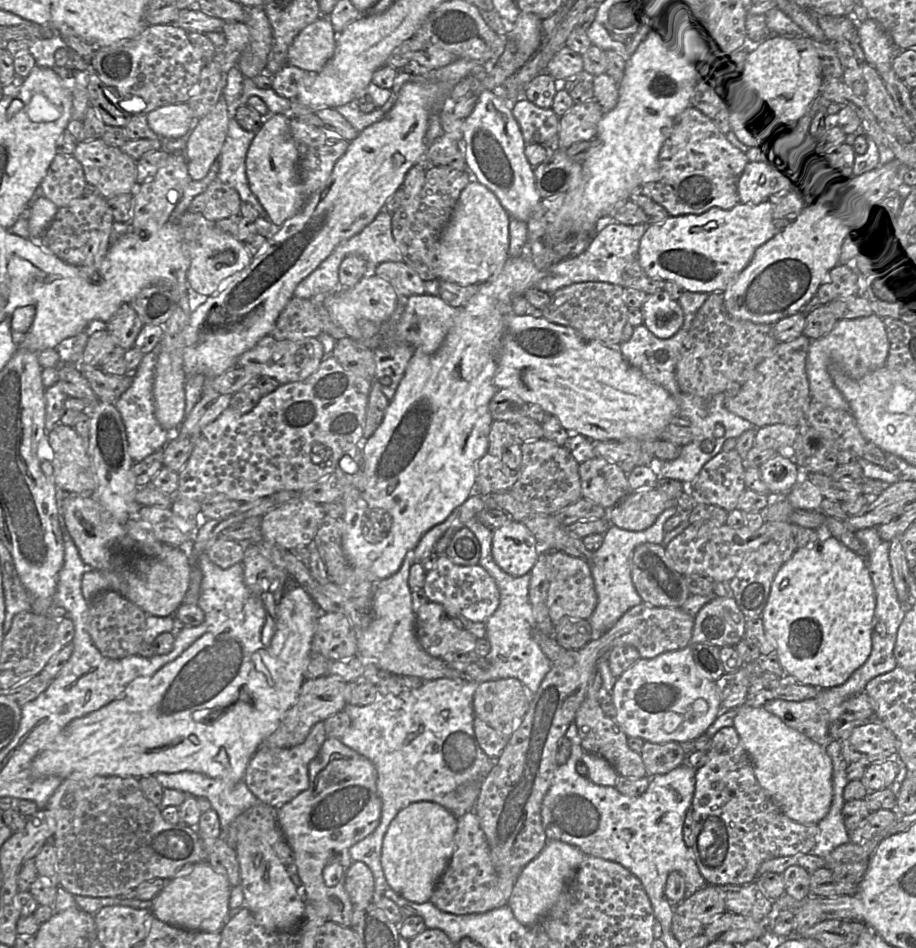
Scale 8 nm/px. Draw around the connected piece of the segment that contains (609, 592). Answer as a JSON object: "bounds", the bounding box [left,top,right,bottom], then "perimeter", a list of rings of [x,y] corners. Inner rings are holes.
{"bounds":[588,506,678,638],"perimeter":[[[677,506],[664,510],[655,523],[643,531],[628,531],[610,524],[604,534],[603,544],[593,552],[590,561],[591,573],[598,597],[596,608],[588,619],[592,627],[593,638],[600,637],[613,627],[629,609],[643,602],[632,581],[631,559],[634,549],[643,543],[662,544],[665,535],[664,524],[676,513],[678,513]]]}

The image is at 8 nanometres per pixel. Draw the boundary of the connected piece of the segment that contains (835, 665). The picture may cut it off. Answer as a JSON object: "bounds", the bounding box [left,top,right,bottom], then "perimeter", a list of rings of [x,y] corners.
{"bounds":[761,534,876,689],"perimeter":[[[824,534],[817,542],[797,549],[781,567],[761,618],[785,673],[803,684],[827,689],[844,684],[868,659],[876,623],[875,606],[876,595],[866,560],[835,537]]]}

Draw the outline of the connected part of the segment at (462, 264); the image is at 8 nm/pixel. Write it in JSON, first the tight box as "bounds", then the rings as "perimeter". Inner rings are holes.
{"bounds":[440,179,510,285],"perimeter":[[[472,179],[462,190],[452,216],[441,233],[440,279],[460,285],[483,284],[496,278],[509,258],[510,214],[496,195]]]}

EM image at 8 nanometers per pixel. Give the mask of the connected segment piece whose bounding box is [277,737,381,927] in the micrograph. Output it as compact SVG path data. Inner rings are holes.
M327 737L324 740L317 756L308 765L308 776L308 788L303 792L299 793L291 801L277 808L277 821L287 843L289 844L292 850L293 863L296 868L296 873L298 874L301 880L301 892L306 902L311 903L315 908L320 908L321 910L323 910L323 916L326 917L327 921L332 921L343 927L351 927L353 904L344 887L345 876L348 868L352 863L352 860L349 856L349 848L355 843L364 839L370 833L372 833L379 824L381 815L381 799L378 795L376 787L377 772L373 763L366 757L360 755L356 751L342 744L338 738Z

